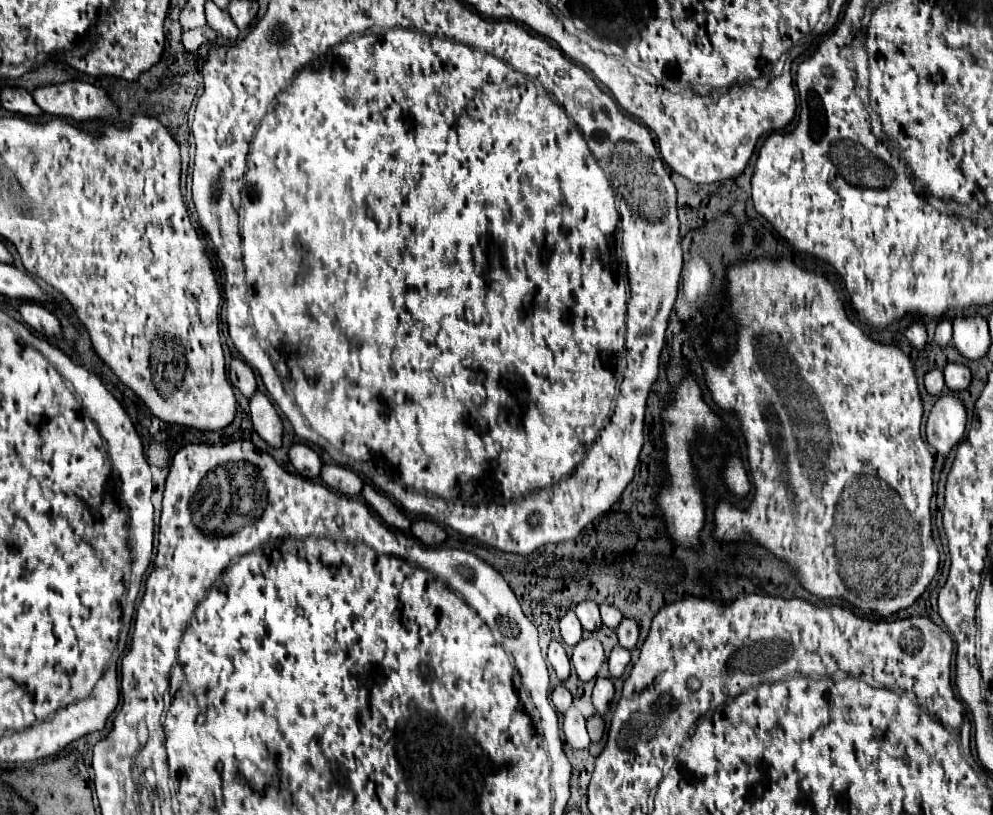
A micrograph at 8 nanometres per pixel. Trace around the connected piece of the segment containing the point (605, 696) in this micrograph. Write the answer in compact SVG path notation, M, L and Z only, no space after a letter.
M599 677L595 681L595 687L593 687L593 705L595 705L599 715L605 715L609 711L613 695L615 695L615 689L613 689L611 679L601 679Z

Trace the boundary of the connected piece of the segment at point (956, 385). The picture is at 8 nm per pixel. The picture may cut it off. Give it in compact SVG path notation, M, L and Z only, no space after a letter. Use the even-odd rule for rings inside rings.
M949 363L945 367L945 385L951 391L961 391L967 389L971 383L971 371L967 365L957 365L957 363Z

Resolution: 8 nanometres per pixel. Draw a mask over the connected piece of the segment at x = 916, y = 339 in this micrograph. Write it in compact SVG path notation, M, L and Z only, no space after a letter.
M911 323L909 329L905 331L905 337L911 341L911 345L913 345L915 349L923 349L925 343L927 343L925 325L923 325L923 323Z

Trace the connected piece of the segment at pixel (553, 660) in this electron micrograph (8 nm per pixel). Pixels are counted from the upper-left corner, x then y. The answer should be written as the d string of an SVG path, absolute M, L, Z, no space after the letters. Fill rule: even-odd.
M551 641L549 651L547 651L547 659L549 659L551 667L555 669L559 681L565 681L569 677L569 673L571 673L571 663L569 663L565 647L559 641Z

